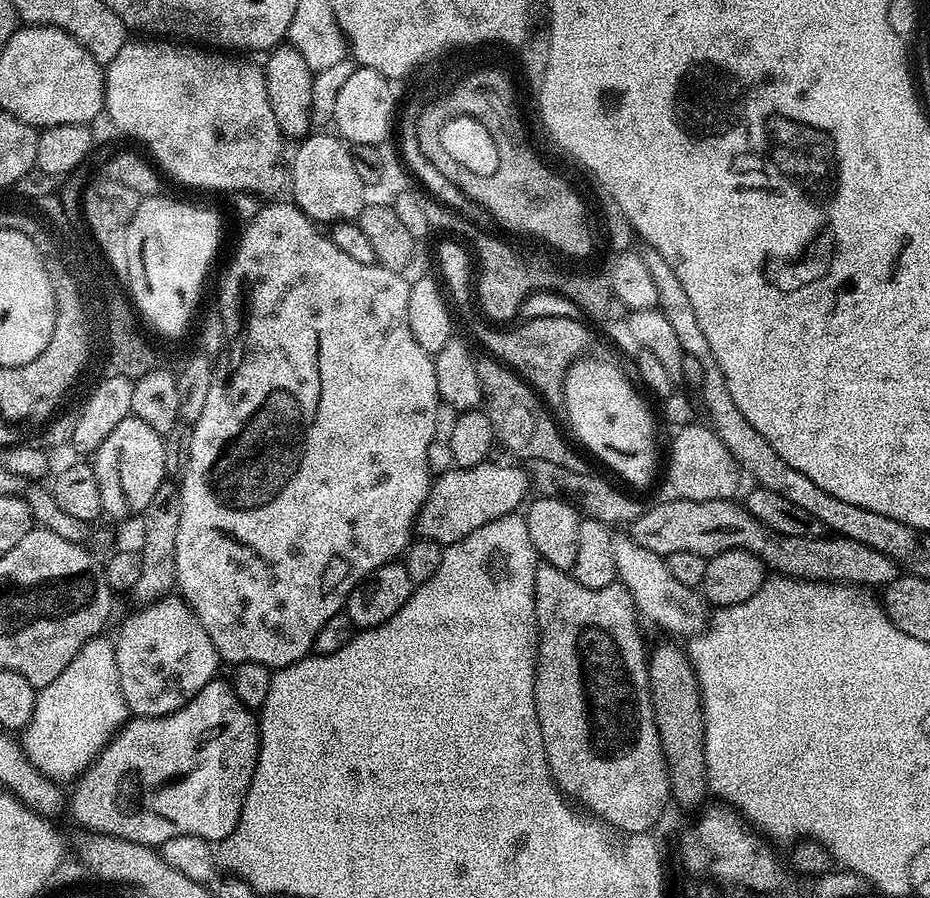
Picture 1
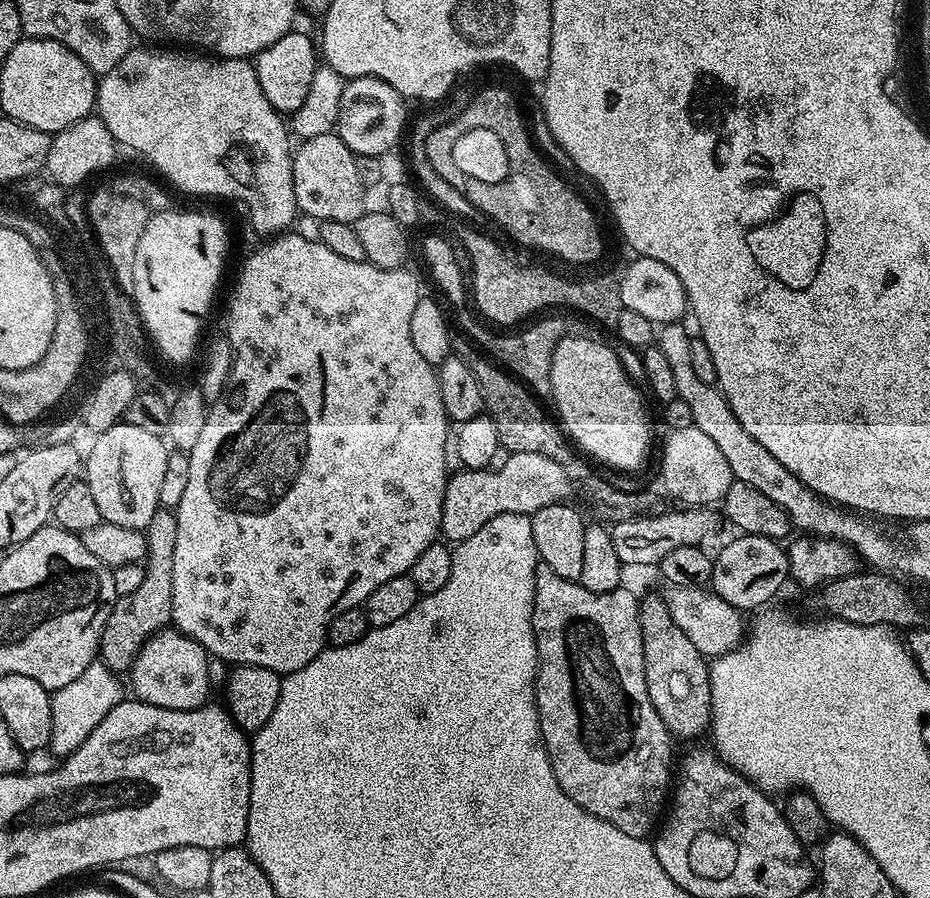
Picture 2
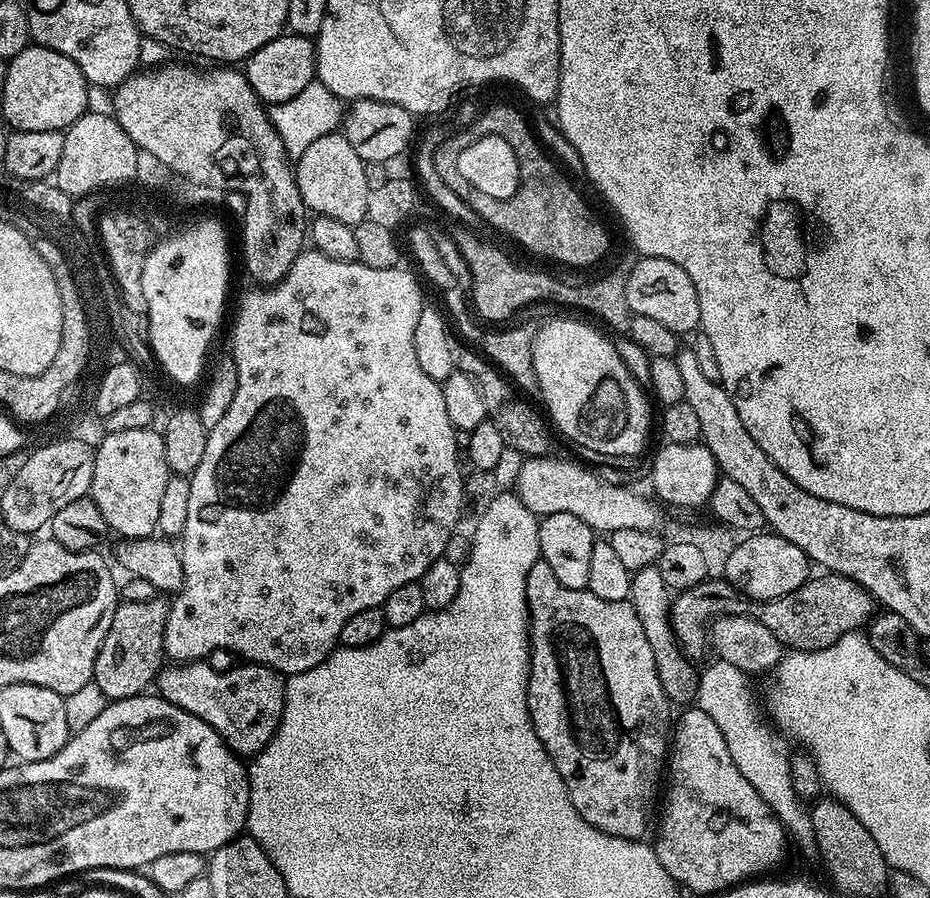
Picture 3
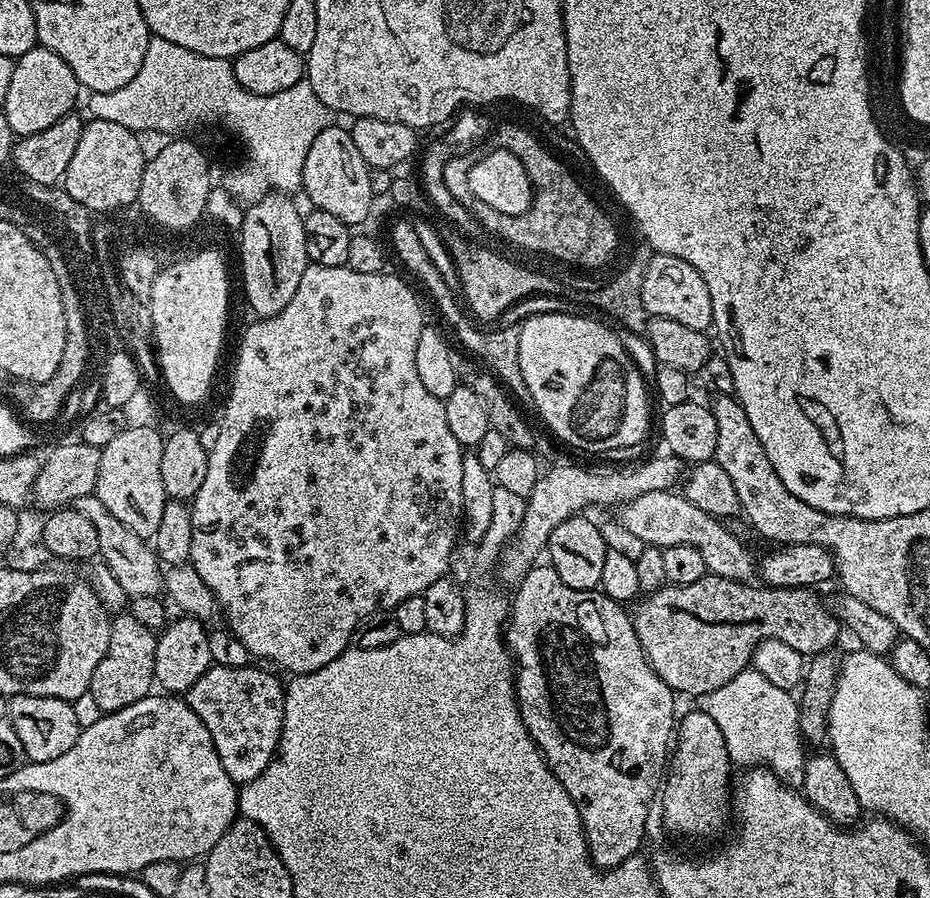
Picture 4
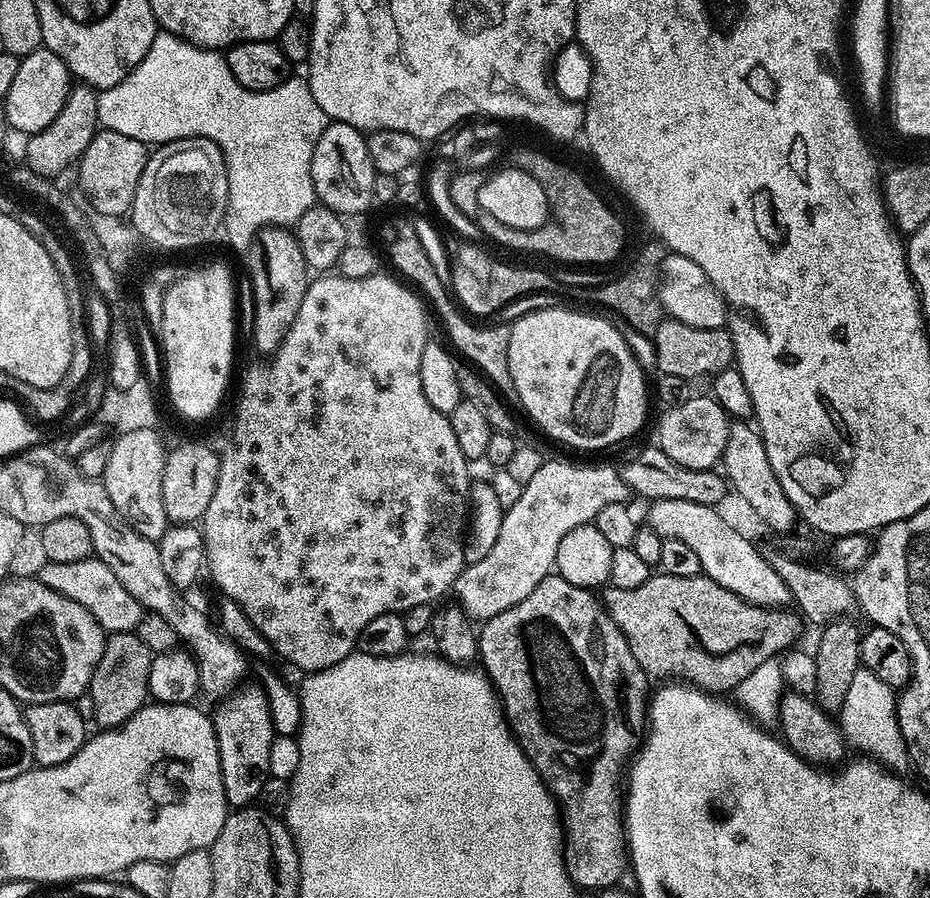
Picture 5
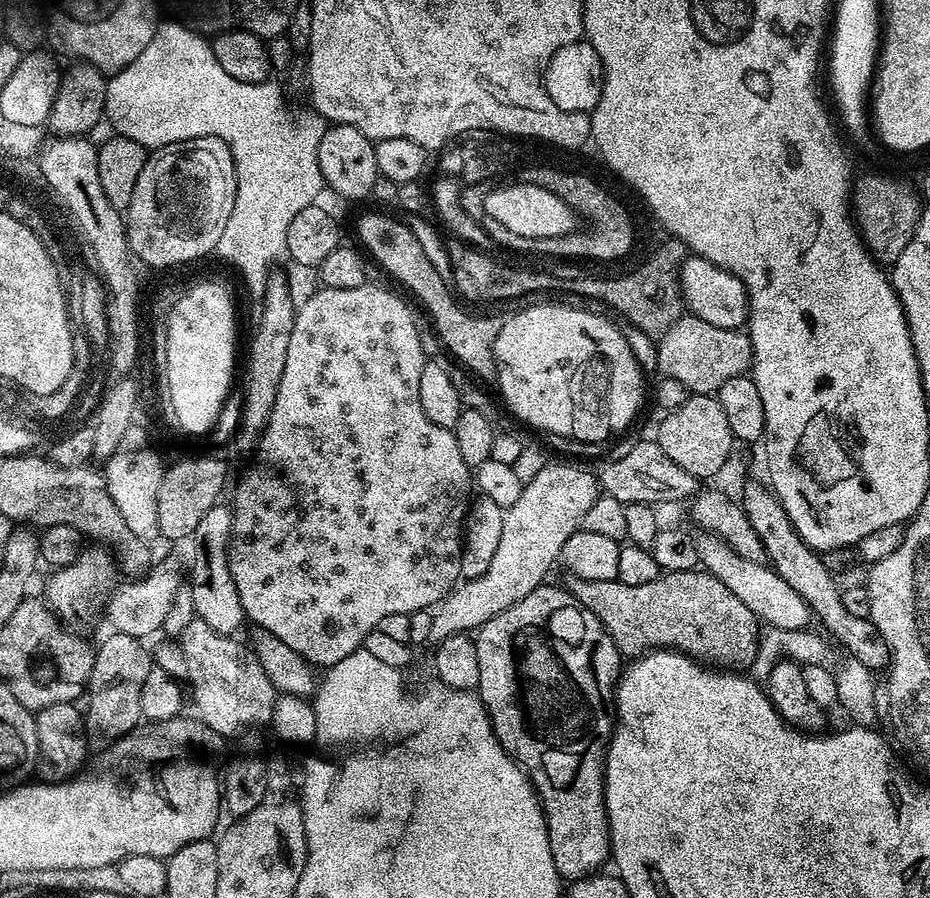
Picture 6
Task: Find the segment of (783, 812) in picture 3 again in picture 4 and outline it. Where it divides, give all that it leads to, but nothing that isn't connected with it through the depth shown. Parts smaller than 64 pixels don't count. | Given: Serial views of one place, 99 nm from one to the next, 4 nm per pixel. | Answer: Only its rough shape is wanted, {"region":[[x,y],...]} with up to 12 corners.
{"region":[[747,668],[698,710],[733,765],[803,787],[806,751],[791,691]]}

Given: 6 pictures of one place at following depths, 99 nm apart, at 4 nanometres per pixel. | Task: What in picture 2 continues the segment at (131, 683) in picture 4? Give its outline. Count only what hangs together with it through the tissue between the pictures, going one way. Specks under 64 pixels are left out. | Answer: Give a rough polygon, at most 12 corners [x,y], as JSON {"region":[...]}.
{"region":[[175,511],[143,529],[143,581],[117,597],[100,637],[117,674],[172,619]]}

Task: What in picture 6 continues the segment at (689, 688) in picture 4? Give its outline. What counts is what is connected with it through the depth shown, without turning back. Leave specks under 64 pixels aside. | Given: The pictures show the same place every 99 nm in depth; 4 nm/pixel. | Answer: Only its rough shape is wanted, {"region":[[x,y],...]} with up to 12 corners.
{"region":[[714,573],[566,587],[628,658],[748,670],[761,621]]}

